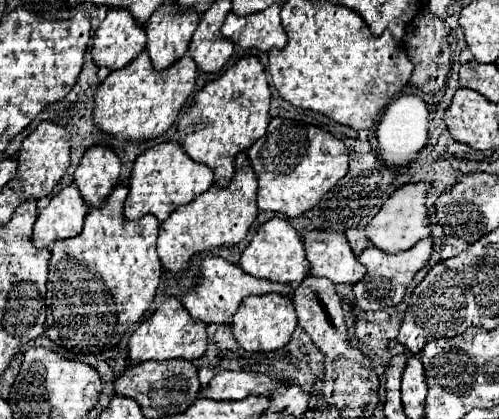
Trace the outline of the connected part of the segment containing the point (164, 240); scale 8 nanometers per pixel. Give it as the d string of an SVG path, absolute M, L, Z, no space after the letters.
M240 152L234 160L234 178L228 186L212 184L206 192L196 196L192 202L180 206L170 214L164 222L160 222L158 234L158 256L166 270L180 272L186 268L186 262L194 252L208 250L212 246L232 246L244 240L248 228L256 220L256 190L258 178L252 172L252 164L248 162L248 154Z

